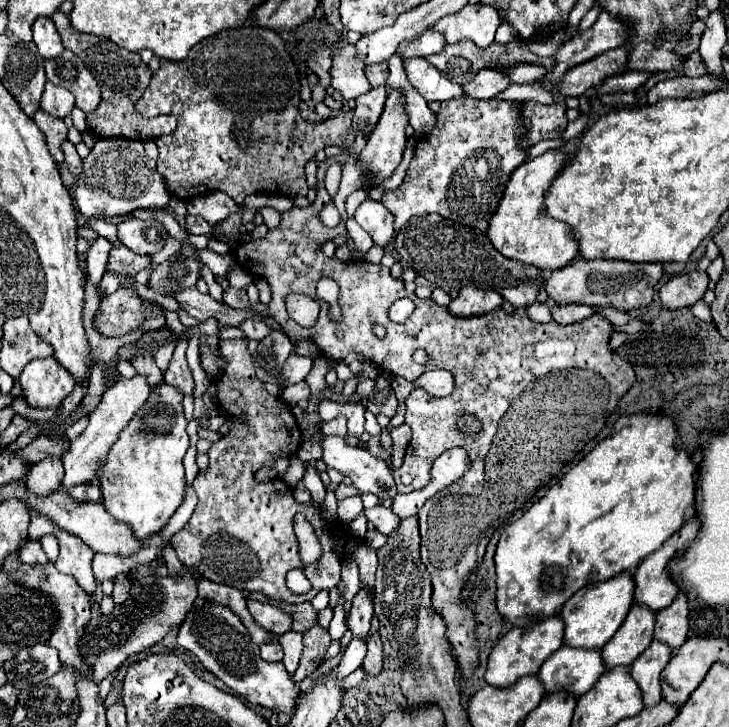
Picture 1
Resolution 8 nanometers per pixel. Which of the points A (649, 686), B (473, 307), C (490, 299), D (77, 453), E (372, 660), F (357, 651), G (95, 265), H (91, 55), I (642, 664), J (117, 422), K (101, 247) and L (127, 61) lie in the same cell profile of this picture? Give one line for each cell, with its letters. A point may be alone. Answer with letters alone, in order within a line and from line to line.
A I
B C
D J
E
F
G K
H L

